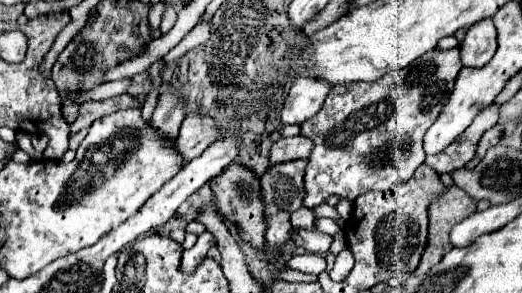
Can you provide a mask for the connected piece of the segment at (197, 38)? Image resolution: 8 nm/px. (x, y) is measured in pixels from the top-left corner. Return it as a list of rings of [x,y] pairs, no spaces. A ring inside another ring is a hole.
[[[201,20],[195,24],[195,28],[169,52],[163,56],[165,64],[173,64],[175,60],[179,60],[183,54],[187,54],[189,50],[203,46],[207,40],[211,38],[211,20]]]

